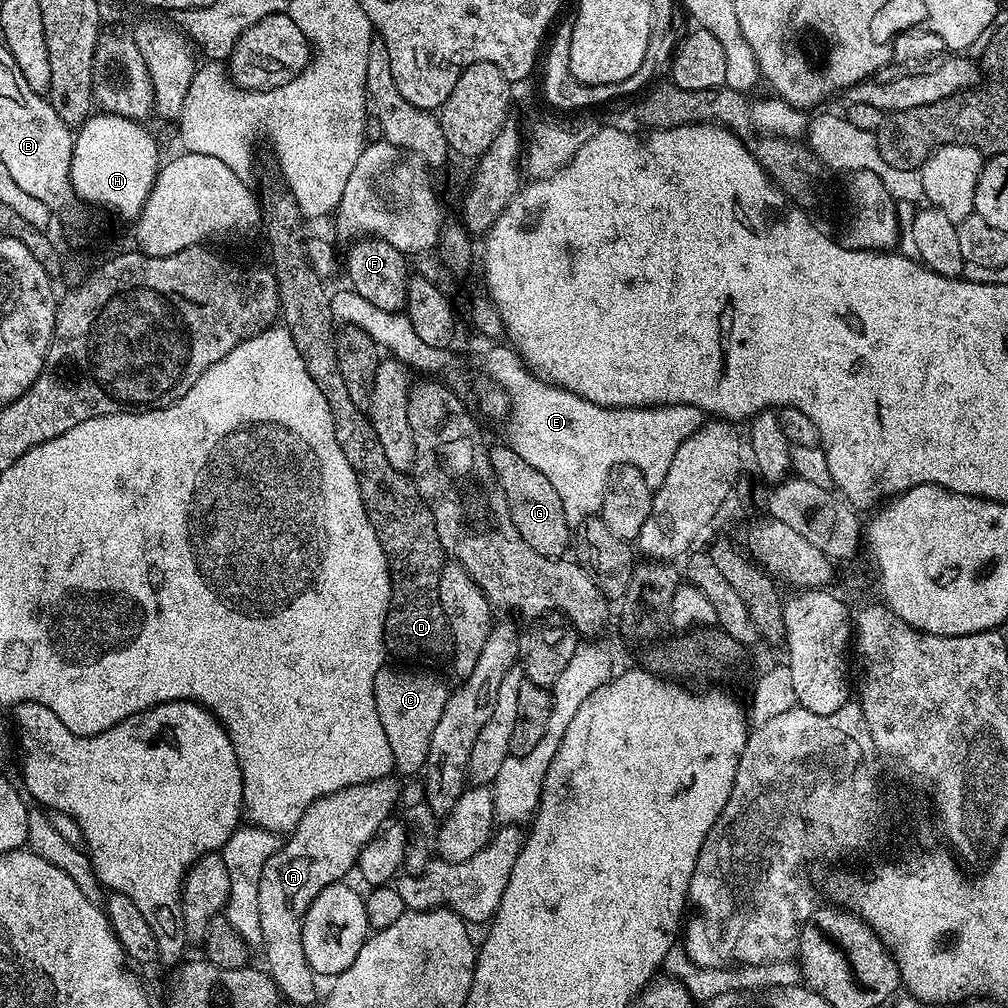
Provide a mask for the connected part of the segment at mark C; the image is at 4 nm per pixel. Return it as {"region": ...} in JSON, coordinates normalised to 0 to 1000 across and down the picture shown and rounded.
{"region":[[[388,661],[379,662],[377,663],[375,669],[372,670],[372,675],[371,675],[372,700],[373,700],[373,703],[375,704],[376,715],[379,716],[379,722],[383,724],[383,732],[384,732],[384,736],[386,736],[387,738],[390,761],[392,762],[392,765],[395,768],[397,766],[399,768],[413,767],[414,769],[415,767],[418,767],[420,765],[421,758],[425,754],[427,731],[429,728],[431,728],[431,723],[433,720],[435,720],[435,716],[438,715],[438,706],[439,704],[441,704],[442,696],[444,695],[444,691],[446,689],[446,683],[443,683],[441,677],[435,670],[429,668],[432,666],[429,666],[428,664],[404,663],[401,661],[393,661],[393,662],[397,662],[397,663],[388,663]]]}

